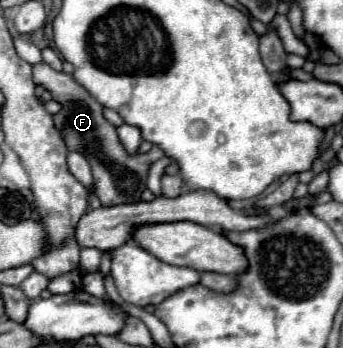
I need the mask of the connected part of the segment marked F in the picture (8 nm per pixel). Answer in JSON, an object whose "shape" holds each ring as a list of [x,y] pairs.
{"shape":[[[39,63],[33,65],[33,79],[37,85],[43,85],[47,91],[51,91],[53,99],[63,105],[63,109],[55,115],[55,125],[61,129],[69,151],[83,151],[91,163],[93,179],[97,185],[97,201],[101,201],[105,207],[111,207],[111,203],[139,203],[141,193],[147,189],[149,167],[163,157],[163,151],[153,147],[149,153],[127,155],[119,143],[117,129],[103,117],[103,105],[93,99],[91,93],[85,91],[71,75],[57,73],[49,65]]]}

